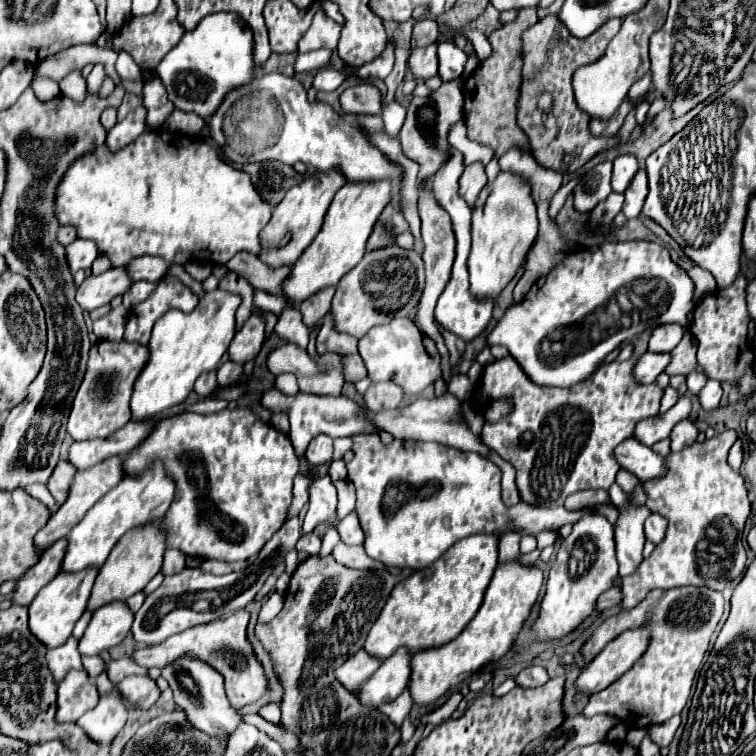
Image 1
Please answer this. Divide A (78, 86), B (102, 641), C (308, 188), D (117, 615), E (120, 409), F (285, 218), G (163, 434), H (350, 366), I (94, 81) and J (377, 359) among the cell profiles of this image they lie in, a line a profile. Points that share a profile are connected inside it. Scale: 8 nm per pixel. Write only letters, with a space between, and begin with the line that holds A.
A
B D
C F
E
G
H
I
J

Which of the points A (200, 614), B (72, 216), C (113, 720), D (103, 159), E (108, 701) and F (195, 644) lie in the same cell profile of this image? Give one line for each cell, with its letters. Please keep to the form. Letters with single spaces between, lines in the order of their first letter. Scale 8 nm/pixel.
A
B D
C E
F

